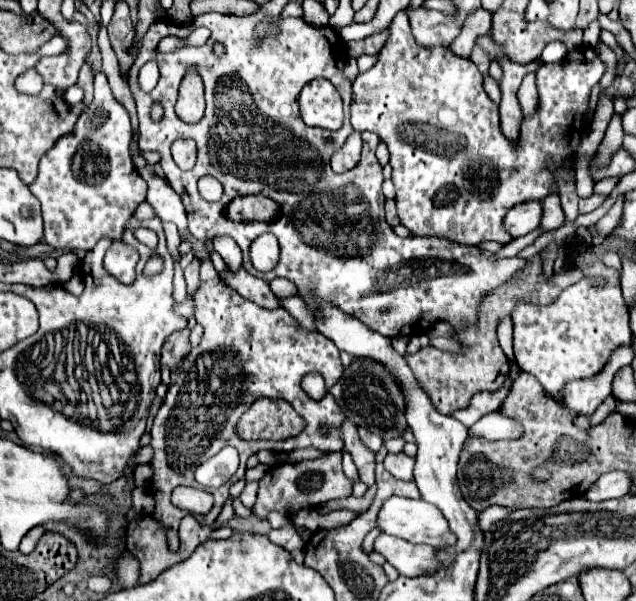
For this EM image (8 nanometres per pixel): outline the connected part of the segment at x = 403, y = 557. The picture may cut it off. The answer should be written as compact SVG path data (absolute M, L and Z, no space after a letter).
M380 534L374 542L374 552L382 554L402 576L412 578L436 570L436 550L426 544L410 544L402 538Z

